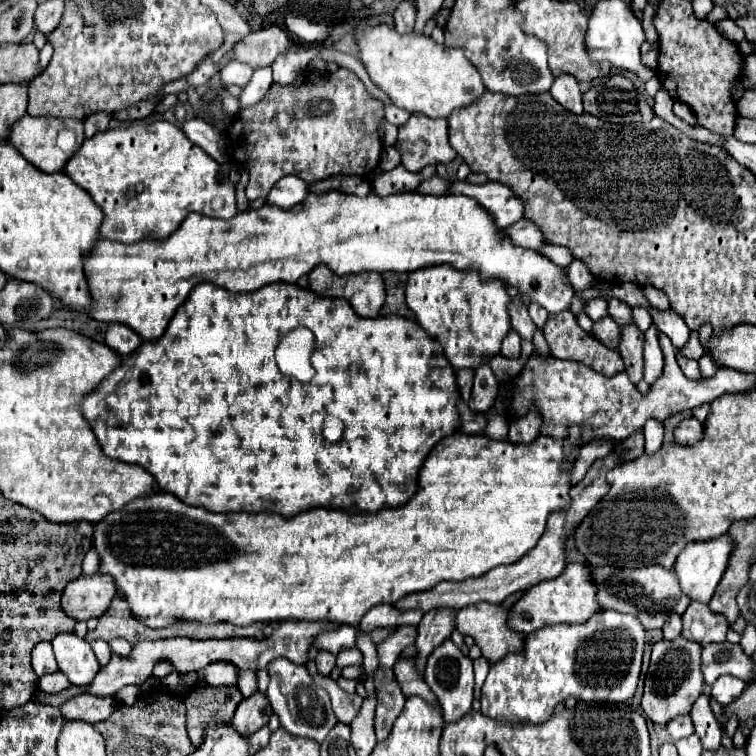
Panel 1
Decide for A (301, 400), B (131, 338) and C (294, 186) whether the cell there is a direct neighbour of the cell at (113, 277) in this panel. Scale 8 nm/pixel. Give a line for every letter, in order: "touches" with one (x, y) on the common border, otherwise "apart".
A: touches (218, 287)
B: touches (129, 326)
C: touches (291, 207)

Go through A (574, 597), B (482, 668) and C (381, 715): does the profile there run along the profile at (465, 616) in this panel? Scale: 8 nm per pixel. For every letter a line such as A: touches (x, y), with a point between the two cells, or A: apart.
A: touches (509, 627)
B: touches (485, 659)
C: apart

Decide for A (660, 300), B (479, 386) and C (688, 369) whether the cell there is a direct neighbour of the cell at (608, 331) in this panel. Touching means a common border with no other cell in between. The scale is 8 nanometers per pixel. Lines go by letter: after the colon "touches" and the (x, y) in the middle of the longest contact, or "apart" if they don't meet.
A: apart
B: apart
C: apart

